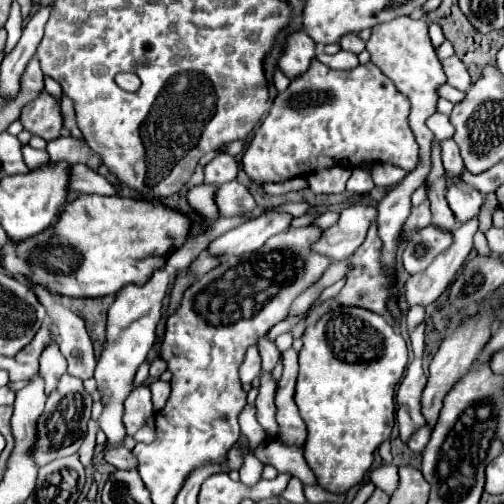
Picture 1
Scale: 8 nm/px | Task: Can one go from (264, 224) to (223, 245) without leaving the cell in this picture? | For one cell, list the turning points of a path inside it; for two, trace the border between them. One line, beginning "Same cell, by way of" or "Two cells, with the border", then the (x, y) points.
Same cell, by way of (243, 233)

